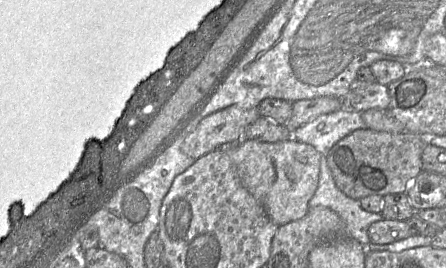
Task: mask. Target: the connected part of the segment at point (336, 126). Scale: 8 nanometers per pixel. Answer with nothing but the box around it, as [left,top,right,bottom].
[293,107,368,157]

